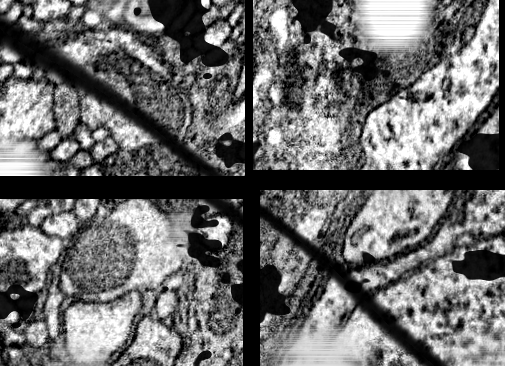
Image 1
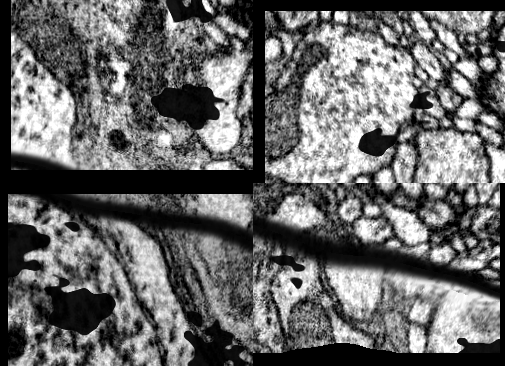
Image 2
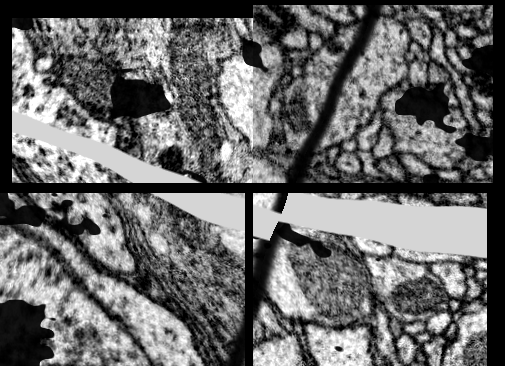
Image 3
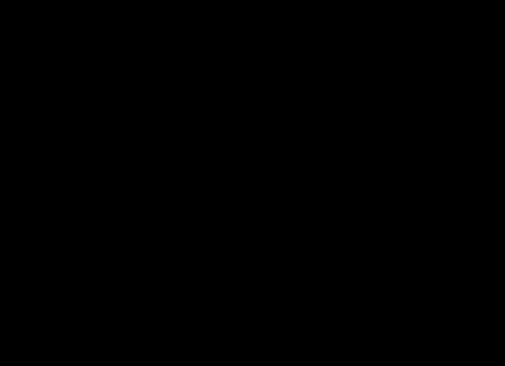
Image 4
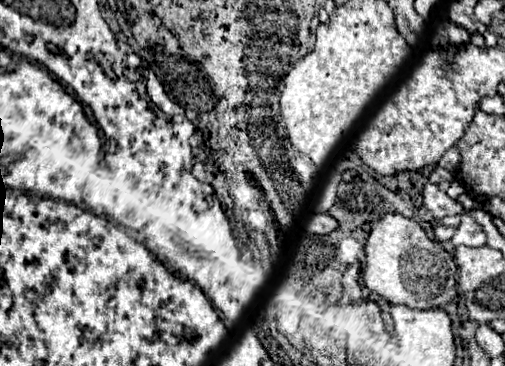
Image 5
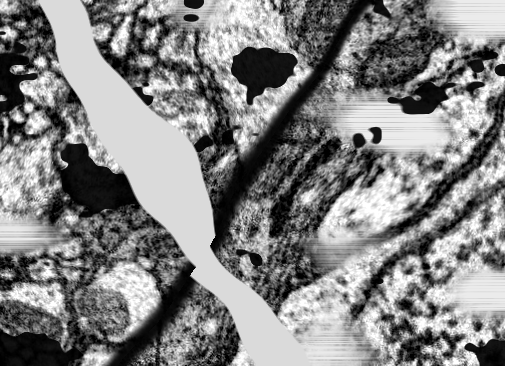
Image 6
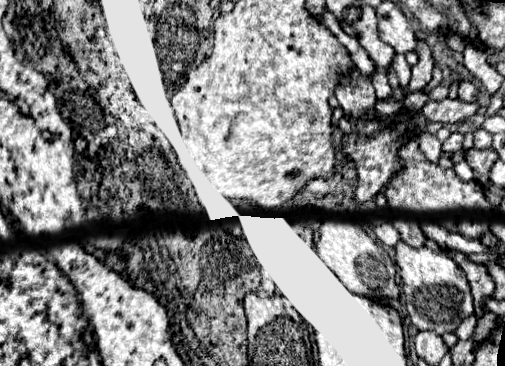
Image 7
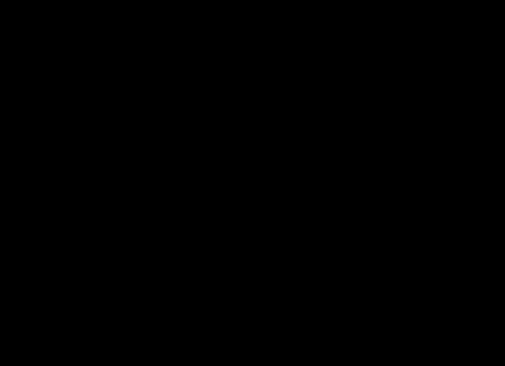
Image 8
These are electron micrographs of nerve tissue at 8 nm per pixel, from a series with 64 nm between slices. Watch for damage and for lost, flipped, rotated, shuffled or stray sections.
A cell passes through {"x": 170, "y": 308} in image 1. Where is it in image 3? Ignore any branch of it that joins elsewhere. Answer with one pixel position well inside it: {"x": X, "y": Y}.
{"x": 267, "y": 318}

